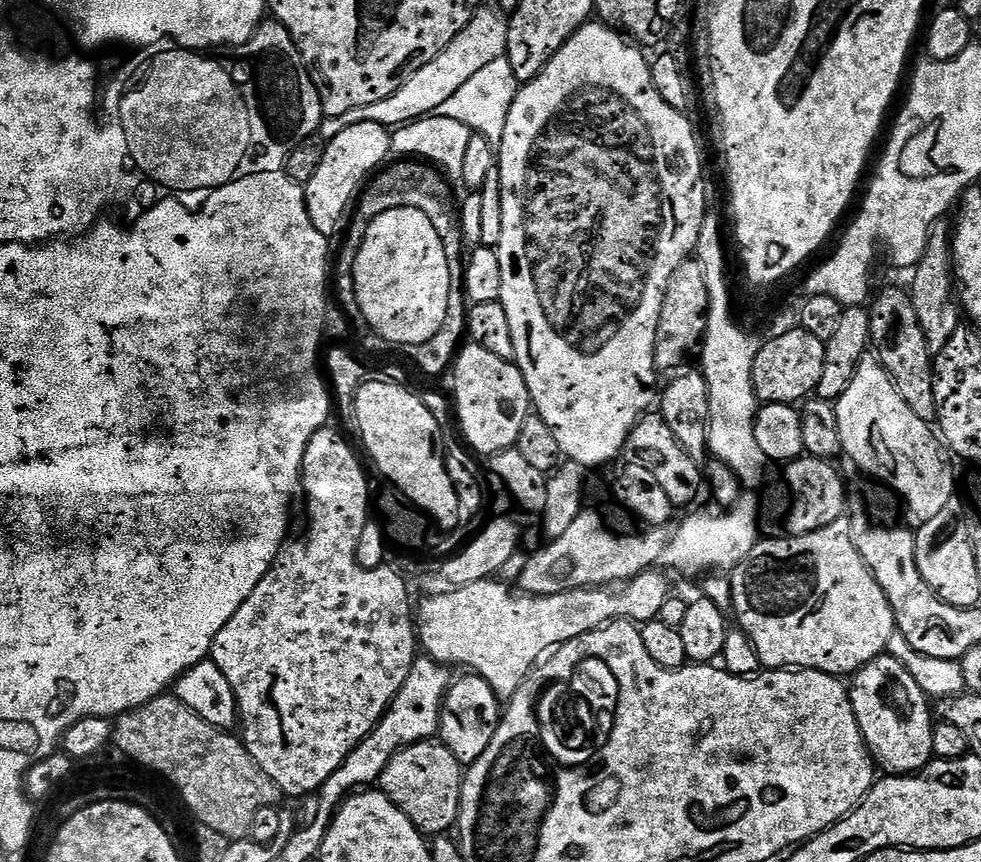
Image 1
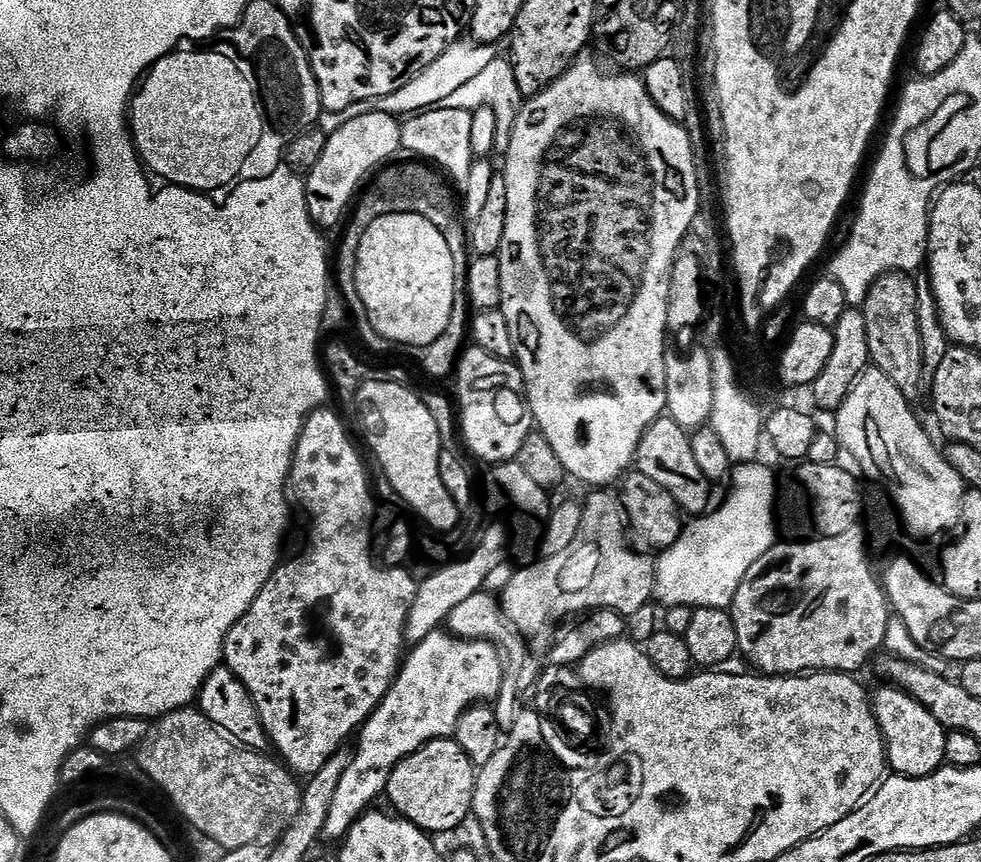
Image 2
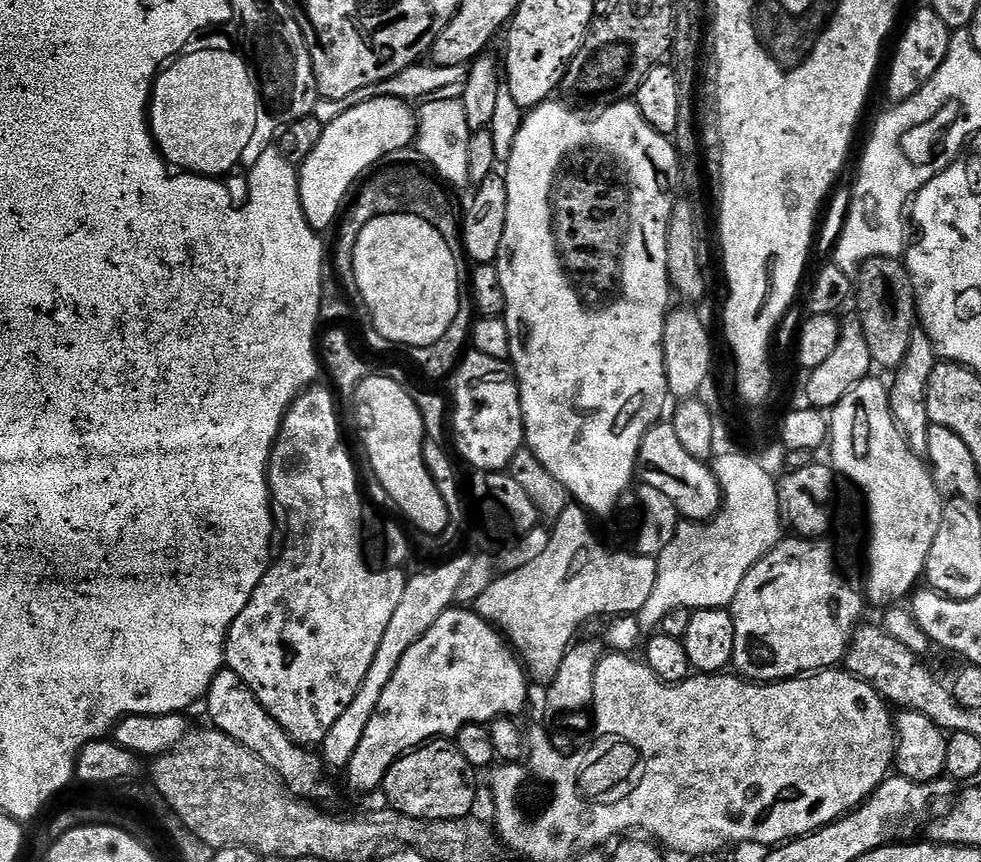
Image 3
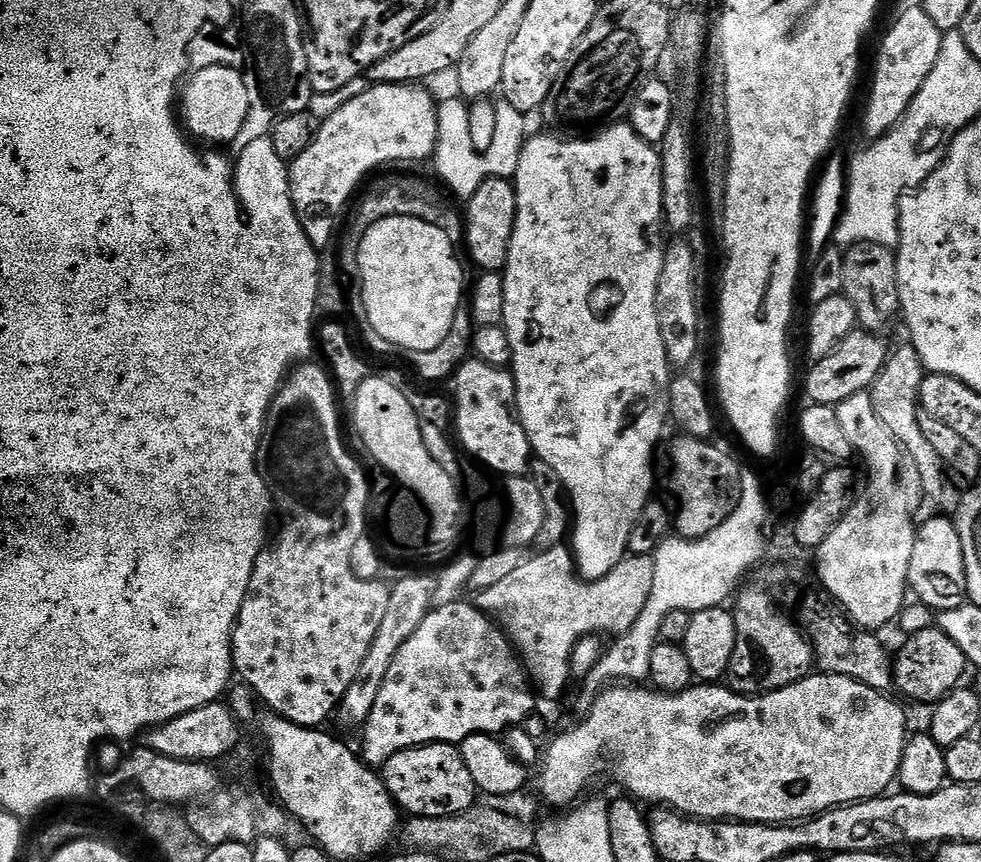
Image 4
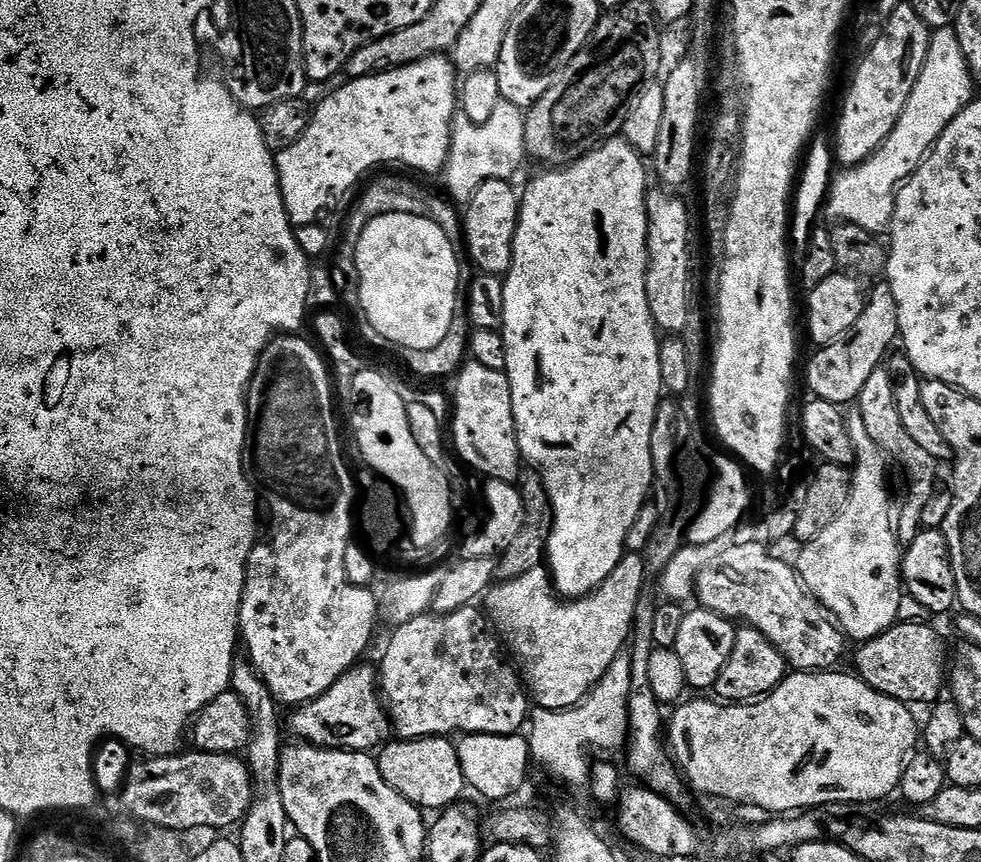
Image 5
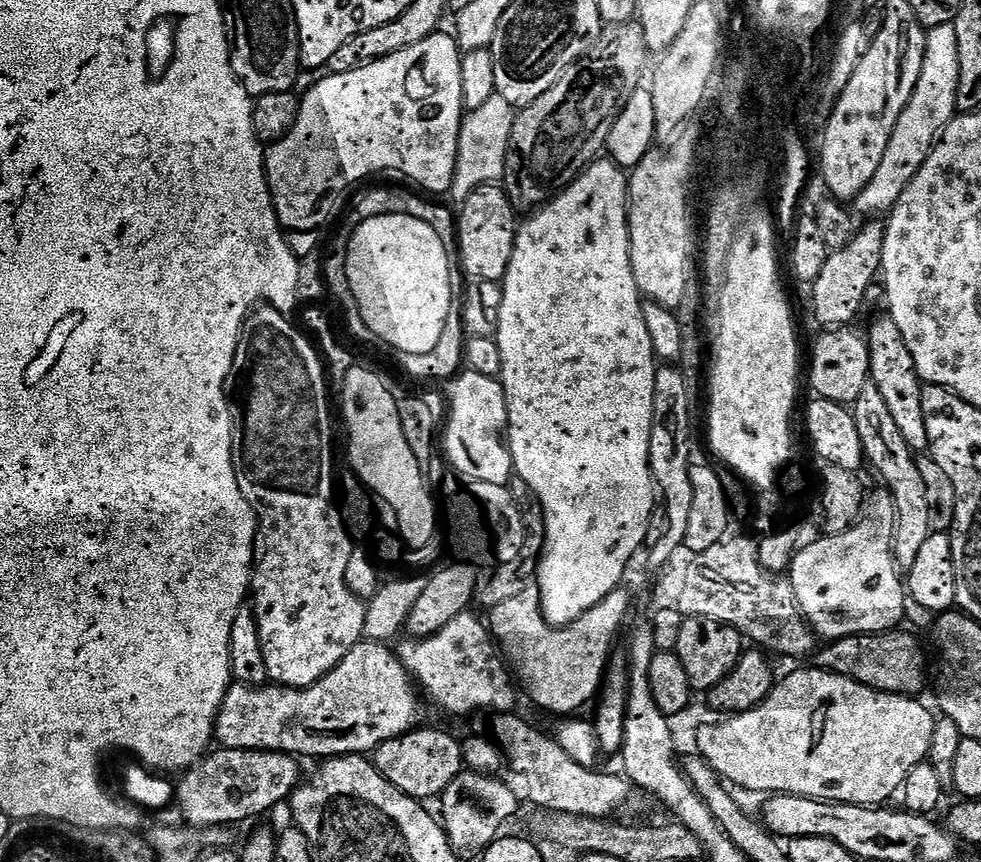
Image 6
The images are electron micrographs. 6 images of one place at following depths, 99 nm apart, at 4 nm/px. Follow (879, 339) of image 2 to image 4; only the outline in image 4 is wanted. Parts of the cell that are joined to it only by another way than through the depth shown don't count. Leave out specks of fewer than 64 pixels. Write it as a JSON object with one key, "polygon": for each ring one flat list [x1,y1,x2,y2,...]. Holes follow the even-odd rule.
{"polygon":[[856,243,849,245,845,249,844,258,843,258,843,295,851,302,856,310,856,319,858,321,859,327,866,332,875,332,877,334,883,333,883,328,888,328,892,323,897,323,898,317,901,315,900,310,900,291,897,286,897,260,895,256,895,251,891,248,879,246,877,243]]}

